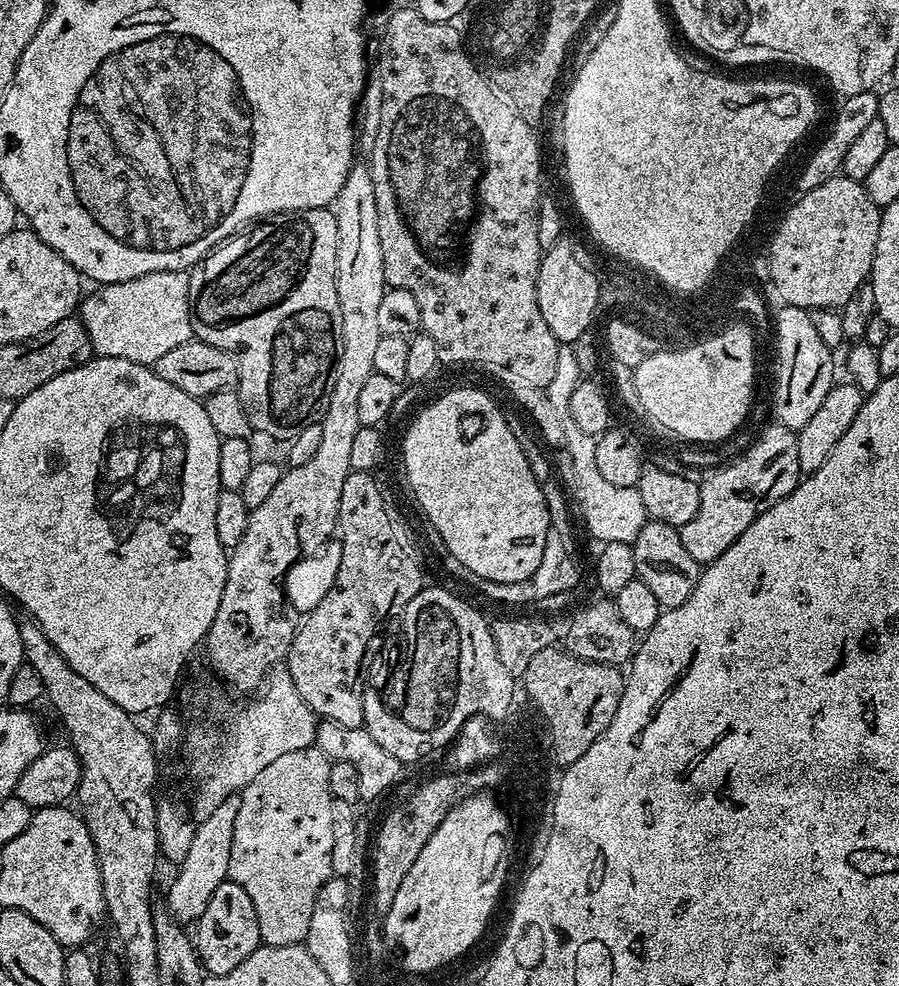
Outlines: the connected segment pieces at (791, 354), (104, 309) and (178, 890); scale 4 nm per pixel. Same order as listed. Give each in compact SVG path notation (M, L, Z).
M781 307L776 316L776 376L774 383L779 387L776 405L771 411L775 419L791 428L798 430L814 418L818 406L826 394L832 389L836 372L836 364L832 361L833 349L822 342L821 335L814 330L810 322L810 311L806 308Z
M187 271L155 272L130 282L93 287L93 292L89 296L87 293L78 305L78 317L89 335L93 353L152 366L174 346L193 339L188 277Z
M239 795L228 796L222 806L217 806L210 818L199 821L194 830L194 842L190 842L190 851L175 869L176 877L168 888L168 913L183 926L195 925L206 910L206 902L222 882L228 879L230 870L230 846L234 842L234 821L238 818Z

